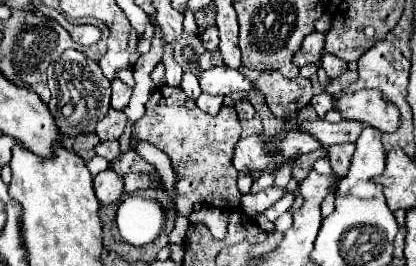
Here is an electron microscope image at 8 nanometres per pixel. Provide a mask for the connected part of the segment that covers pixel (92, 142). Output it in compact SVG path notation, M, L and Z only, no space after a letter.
M80 134L80 136L76 136L76 138L72 140L72 150L88 162L90 158L96 156L94 146L96 146L98 142L100 142L100 138L98 138L96 134Z

